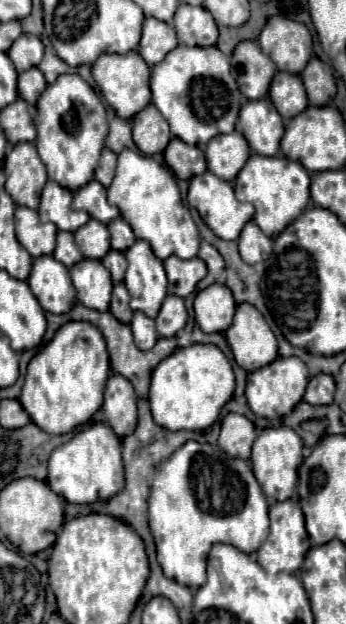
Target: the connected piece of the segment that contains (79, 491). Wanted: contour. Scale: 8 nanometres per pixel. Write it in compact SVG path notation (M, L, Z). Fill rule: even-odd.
M94 423L88 429L76 433L68 443L56 447L48 459L46 483L56 495L62 495L68 503L84 505L114 497L124 489L124 465L120 453L120 439L104 423Z

